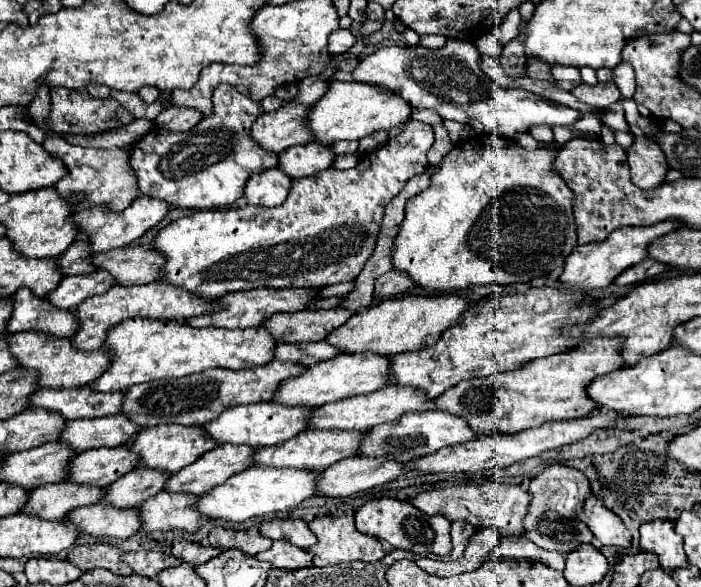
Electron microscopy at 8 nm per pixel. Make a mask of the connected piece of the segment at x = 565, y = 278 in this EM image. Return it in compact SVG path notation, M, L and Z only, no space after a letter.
M662 222L662 224L648 226L648 228L646 226L638 226L638 228L626 226L626 228L614 230L604 242L574 246L572 254L566 258L566 264L564 264L564 270L558 278L558 282L564 286L574 286L574 288L584 288L584 290L586 288L606 288L616 278L616 274L620 274L620 270L626 270L628 266L646 258L646 248L650 242L654 242L662 234L668 234L676 228L678 228L676 222Z

